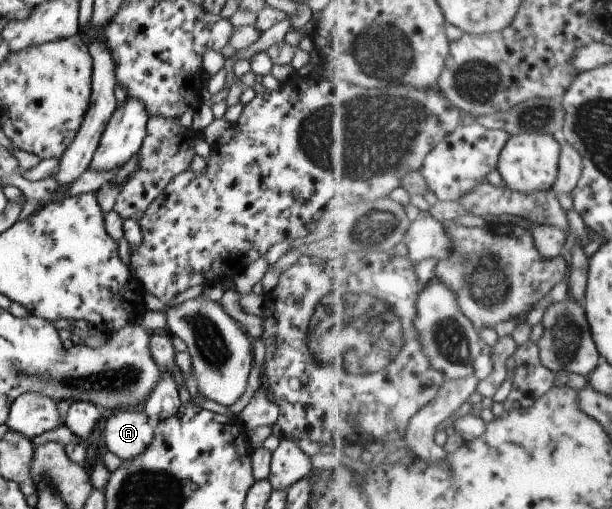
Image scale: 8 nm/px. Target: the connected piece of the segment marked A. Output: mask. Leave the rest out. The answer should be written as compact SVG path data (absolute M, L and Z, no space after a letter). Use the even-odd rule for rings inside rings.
M126 410L115 412L103 420L106 448L122 460L134 460L154 440L154 430L145 412Z

